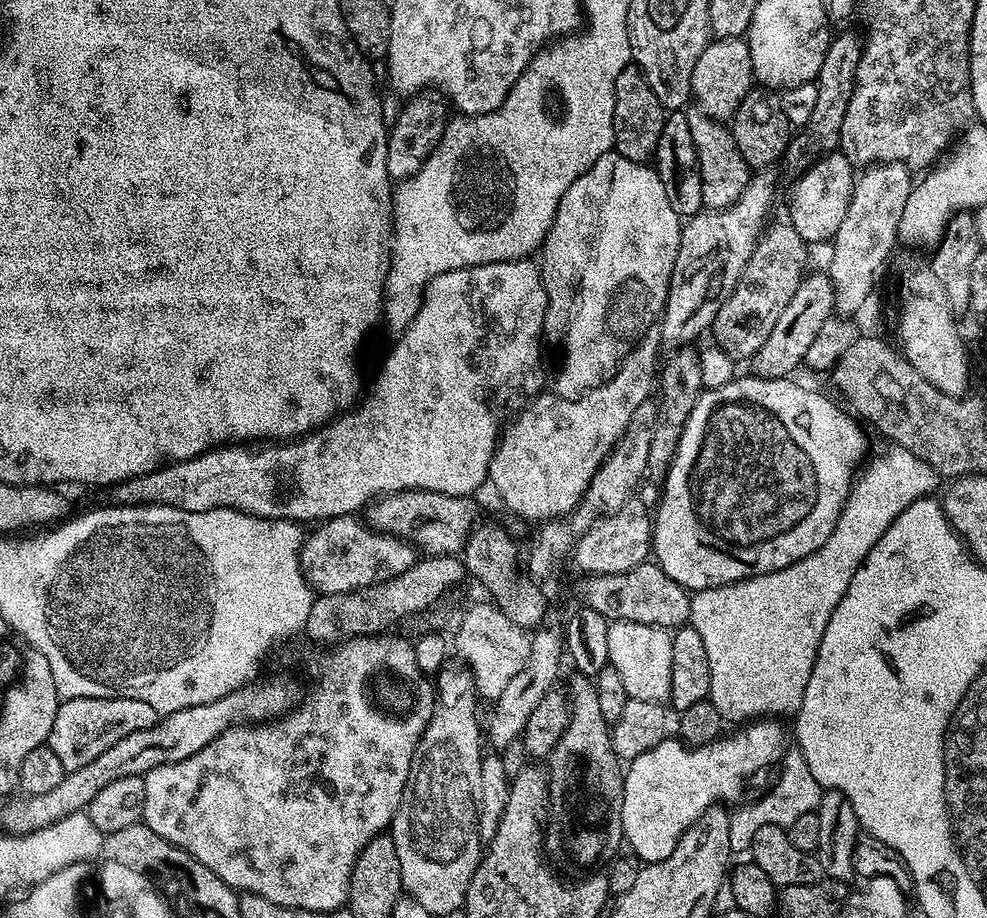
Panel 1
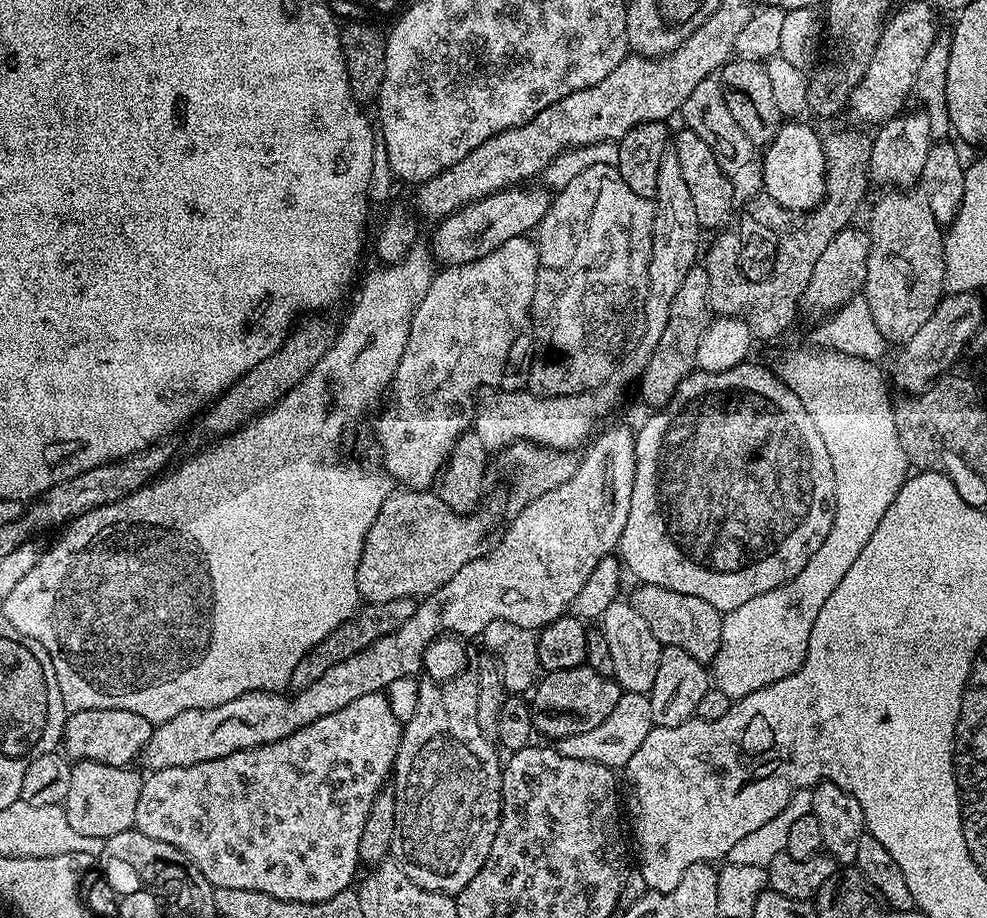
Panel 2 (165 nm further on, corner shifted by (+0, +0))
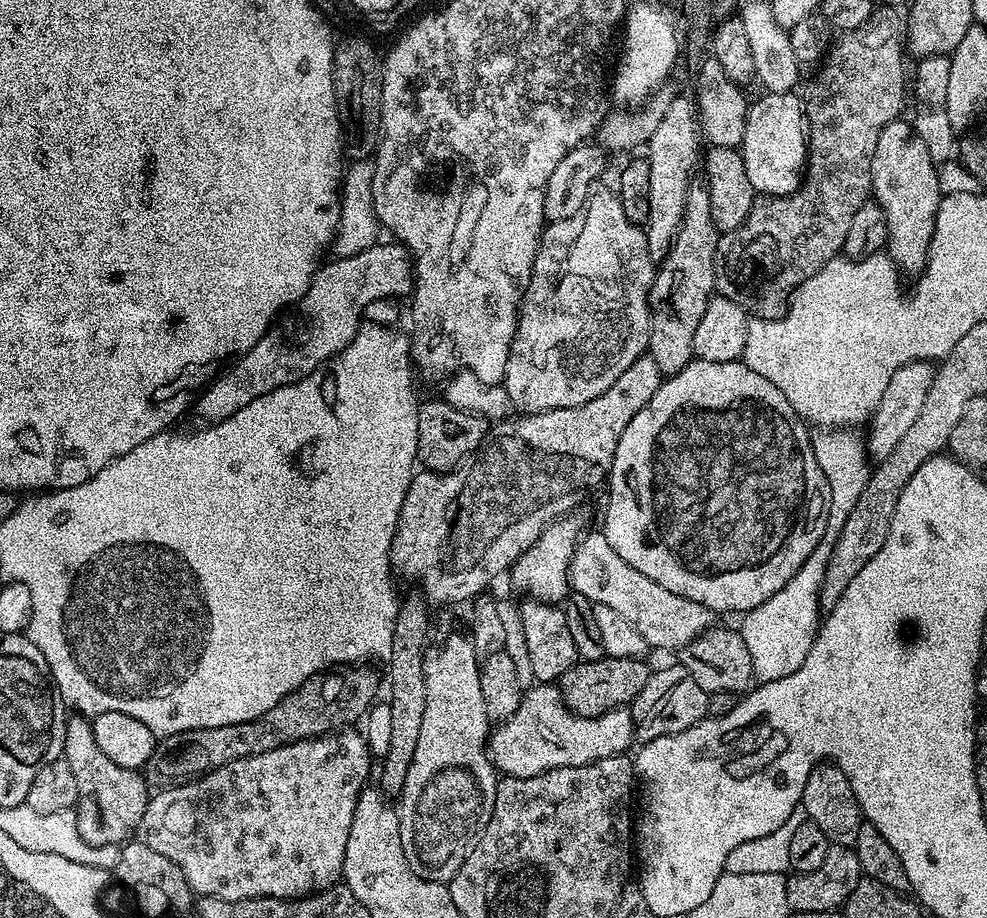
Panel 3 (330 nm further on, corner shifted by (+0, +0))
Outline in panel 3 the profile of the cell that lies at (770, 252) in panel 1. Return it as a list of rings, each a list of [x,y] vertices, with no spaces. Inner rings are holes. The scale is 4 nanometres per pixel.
[[[880,6],[873,7],[865,24],[831,45],[824,69],[803,85],[808,159],[800,189],[789,196],[753,199],[746,222],[717,239],[714,266],[719,295],[738,302],[753,317],[775,320],[787,312],[792,293],[806,278],[841,255],[854,214],[872,196],[870,162],[878,134],[903,113],[903,52],[901,13]]]

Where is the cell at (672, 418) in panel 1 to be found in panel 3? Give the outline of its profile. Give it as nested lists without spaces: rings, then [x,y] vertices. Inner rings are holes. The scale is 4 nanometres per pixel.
[[[693,182],[686,190],[686,210],[682,214],[682,226],[664,260],[659,261],[648,292],[650,334],[647,355],[658,362],[661,377],[678,374],[692,359],[694,330],[706,314],[708,301],[716,286],[716,241],[718,229],[710,214],[710,194],[703,183]]]

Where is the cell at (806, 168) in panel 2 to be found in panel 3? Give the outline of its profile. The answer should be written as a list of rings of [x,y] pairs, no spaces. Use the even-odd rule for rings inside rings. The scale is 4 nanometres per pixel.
[[[795,91],[769,92],[753,99],[746,114],[746,134],[739,146],[753,193],[760,196],[789,196],[800,189],[808,159],[808,138],[802,100]]]

